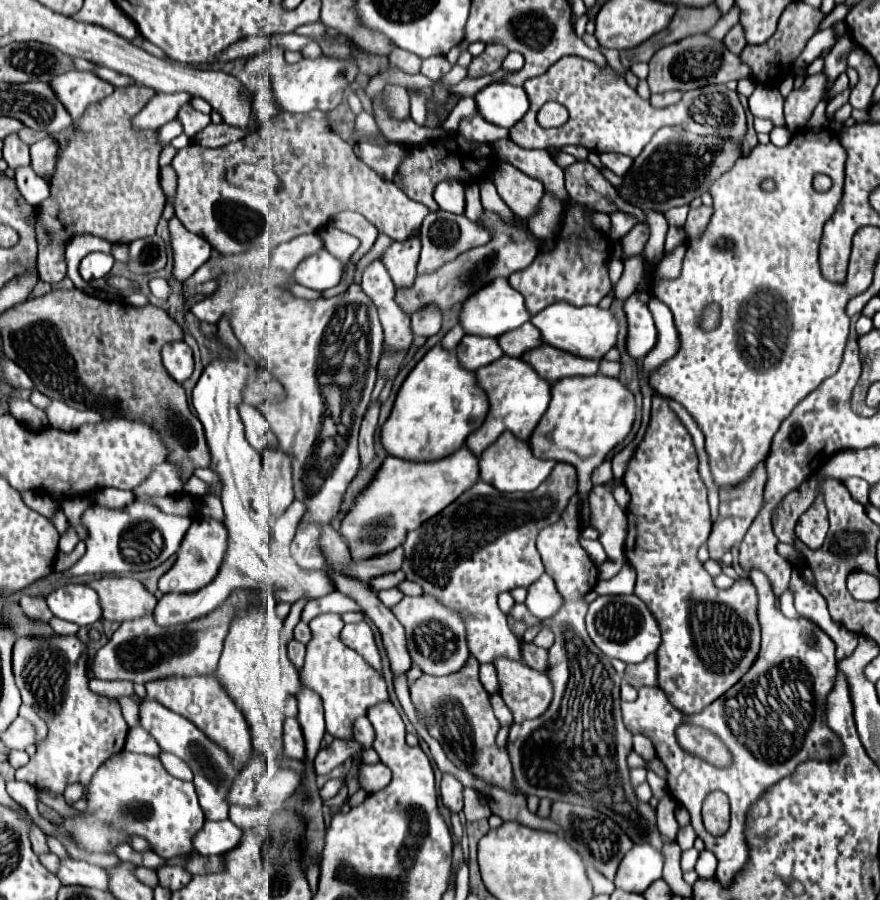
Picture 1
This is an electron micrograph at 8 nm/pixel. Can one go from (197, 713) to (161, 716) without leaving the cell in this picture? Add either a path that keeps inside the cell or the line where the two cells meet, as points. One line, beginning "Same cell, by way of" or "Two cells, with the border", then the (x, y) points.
Two cells, with the border (146, 698), (158, 701), (163, 707), (167, 707), (167, 709), (179, 713), (179, 715), (191, 721), (195, 727), (198, 727), (219, 747)

